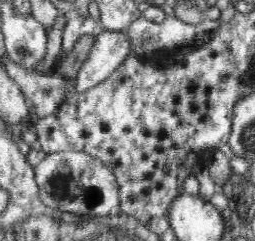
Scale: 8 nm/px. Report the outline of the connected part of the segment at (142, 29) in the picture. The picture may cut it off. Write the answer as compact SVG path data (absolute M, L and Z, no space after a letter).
M167 16L163 23L153 23L139 18L130 23L124 31L130 41L133 53L143 56L145 53L159 53L167 48L180 47L186 53L210 39L220 26L217 20L202 20L198 24L187 24L175 16Z

